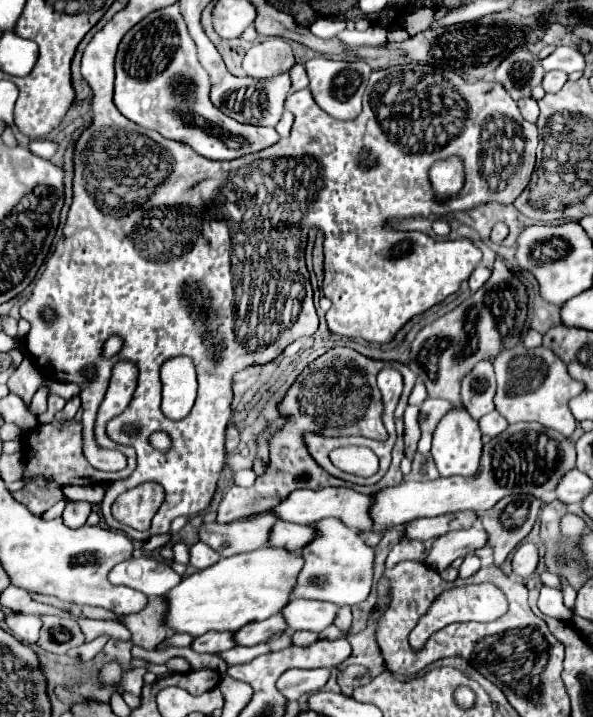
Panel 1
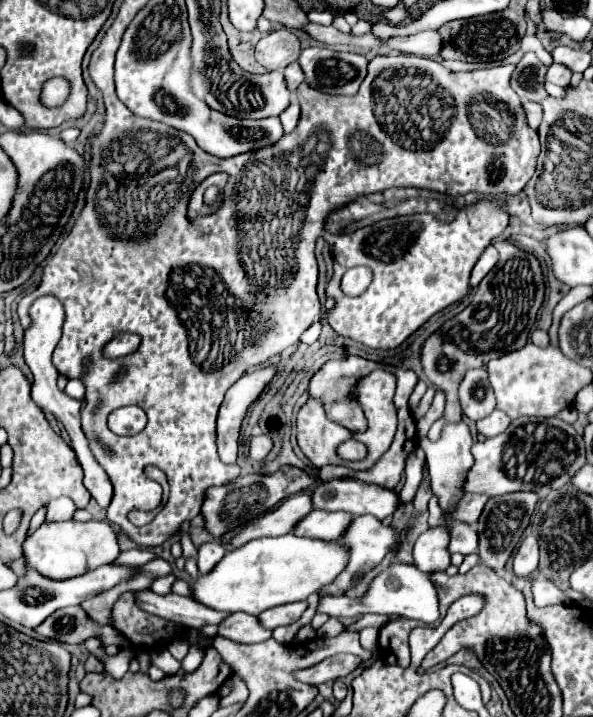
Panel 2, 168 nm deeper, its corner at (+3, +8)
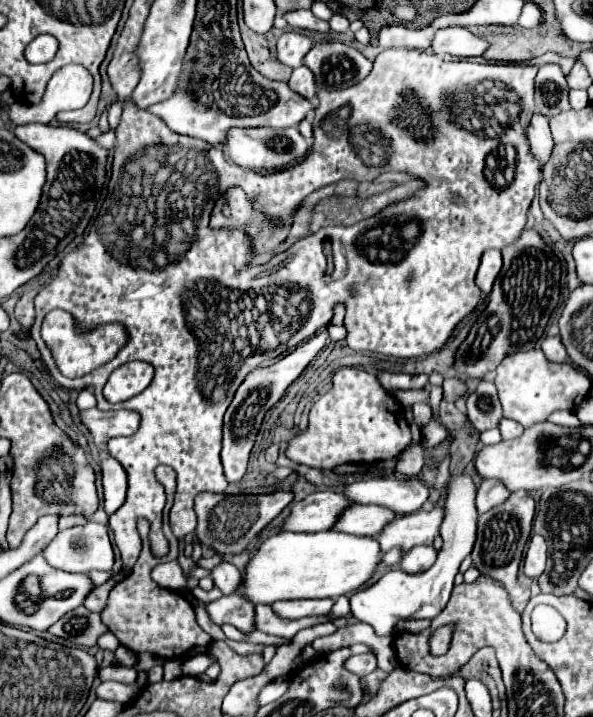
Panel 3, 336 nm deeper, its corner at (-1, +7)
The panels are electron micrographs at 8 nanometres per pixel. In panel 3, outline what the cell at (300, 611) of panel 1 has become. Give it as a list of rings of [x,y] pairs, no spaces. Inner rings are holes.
[[[466,475],[450,477],[446,493],[448,493],[446,501],[444,501],[446,517],[440,527],[444,545],[442,545],[442,551],[438,553],[438,559],[432,565],[432,569],[418,573],[418,575],[408,575],[400,569],[388,571],[386,575],[382,575],[380,581],[376,581],[374,585],[370,585],[366,589],[356,591],[350,597],[352,615],[358,621],[372,625],[378,635],[390,635],[392,629],[396,627],[396,623],[402,619],[434,619],[446,607],[446,603],[450,599],[450,593],[454,587],[454,577],[460,569],[460,563],[472,553],[472,547],[474,547],[478,511],[474,505],[476,485],[474,485],[472,477],[466,477]]]

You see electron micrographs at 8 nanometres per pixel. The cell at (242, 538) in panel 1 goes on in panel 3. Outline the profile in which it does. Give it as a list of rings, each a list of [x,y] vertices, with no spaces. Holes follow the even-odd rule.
[[[316,491],[292,507],[292,513],[284,521],[282,529],[296,533],[328,531],[350,505],[354,503],[344,493]]]

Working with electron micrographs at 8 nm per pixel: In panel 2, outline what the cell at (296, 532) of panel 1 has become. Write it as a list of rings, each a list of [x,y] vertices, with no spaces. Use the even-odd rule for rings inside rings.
[[[312,510],[312,514],[308,514],[308,518],[302,518],[296,524],[296,530],[292,530],[292,534],[330,542],[330,540],[338,540],[342,536],[342,532],[350,524],[350,520],[352,520],[352,514],[346,514],[346,512]]]

